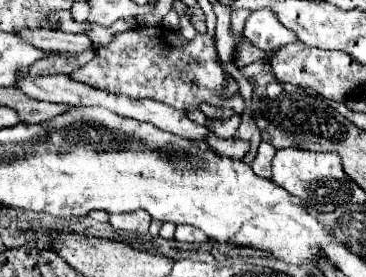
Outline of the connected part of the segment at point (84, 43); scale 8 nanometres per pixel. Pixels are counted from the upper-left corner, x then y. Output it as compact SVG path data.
M36 29L18 35L20 39L40 47L40 49L54 49L62 53L80 53L86 49L98 49L96 43L90 41L88 35L72 35L64 31L48 31L48 29Z

